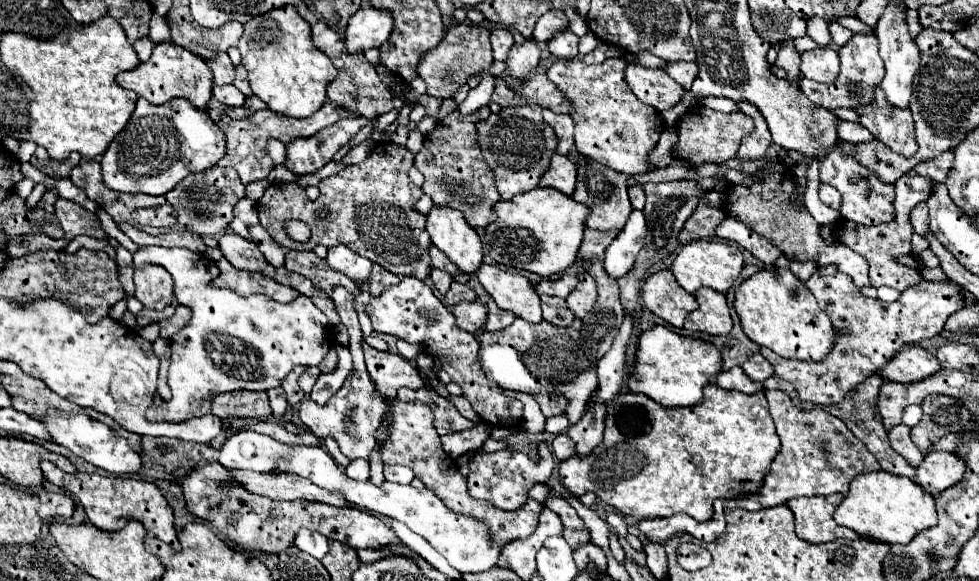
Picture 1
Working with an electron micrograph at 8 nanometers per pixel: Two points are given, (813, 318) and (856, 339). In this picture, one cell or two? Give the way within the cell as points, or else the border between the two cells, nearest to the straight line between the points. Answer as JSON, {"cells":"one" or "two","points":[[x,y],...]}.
{"cells":"two","points":[[810,361],[819,361],[832,351],[834,330],[831,319],[821,310],[815,296],[813,296],[813,293],[807,288],[805,283]]}

